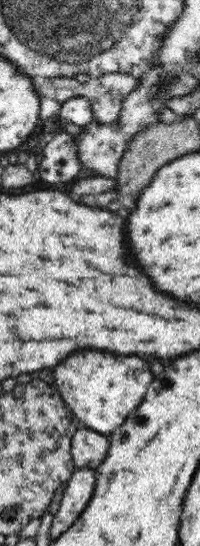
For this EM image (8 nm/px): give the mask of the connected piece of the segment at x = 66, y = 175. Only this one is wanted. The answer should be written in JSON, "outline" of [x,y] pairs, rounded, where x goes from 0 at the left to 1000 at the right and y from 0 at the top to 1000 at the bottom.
{"outline":[[[360,234],[265,247],[215,275],[220,288],[175,321],[220,335],[315,341],[400,317],[410,306],[385,293],[385,266],[360,249]]]}

